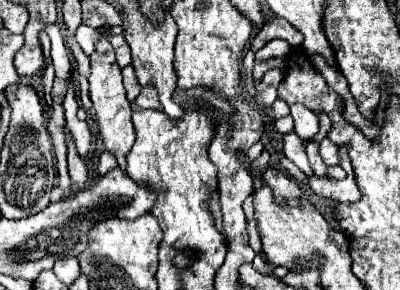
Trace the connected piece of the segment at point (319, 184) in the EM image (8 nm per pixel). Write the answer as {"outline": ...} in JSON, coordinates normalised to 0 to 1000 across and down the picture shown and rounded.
{"outline":[[[868,507],[848,514],[853,534],[853,576],[868,590],[868,610],[845,621],[830,610],[793,610],[788,600],[770,610],[773,645],[798,686],[838,686],[838,693],[893,693],[898,652],[888,638],[888,603],[878,590],[878,562],[868,541]]]}

